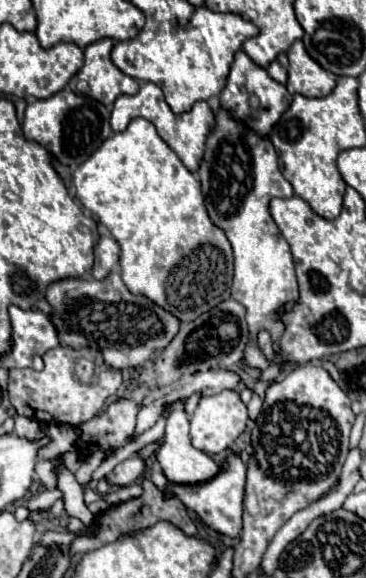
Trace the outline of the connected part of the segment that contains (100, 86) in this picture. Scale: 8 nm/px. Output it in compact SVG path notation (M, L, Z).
M101 38L85 48L85 64L69 82L75 94L113 104L119 94L135 94L139 90L139 82L111 62L111 48L111 38Z

